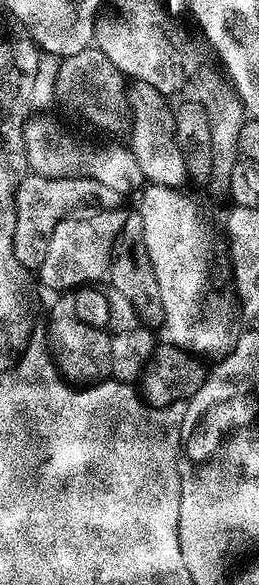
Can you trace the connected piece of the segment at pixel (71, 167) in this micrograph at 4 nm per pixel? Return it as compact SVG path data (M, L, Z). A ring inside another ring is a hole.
M38 113L25 120L21 130L22 146L24 148L24 163L27 163L29 170L36 175L43 175L48 179L95 179L99 188L107 187L113 191L129 193L130 190L141 188L144 180L140 173L140 165L136 165L134 154L130 152L129 146L118 143L98 143L93 147L90 143L85 143L82 139L77 139L70 131L65 131L54 119L49 119L49 114Z

